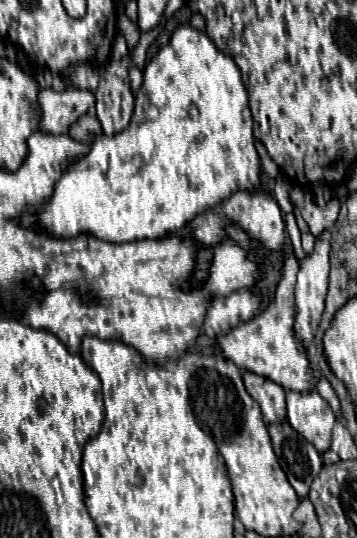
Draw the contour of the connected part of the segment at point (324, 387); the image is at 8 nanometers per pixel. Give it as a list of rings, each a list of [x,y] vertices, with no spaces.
[[[315,370],[315,376],[319,376],[319,384],[317,384],[317,392],[329,402],[329,406],[333,408],[333,412],[337,414],[337,420],[341,420],[341,406],[339,406],[339,398],[335,394],[335,390],[331,388],[331,384]]]

